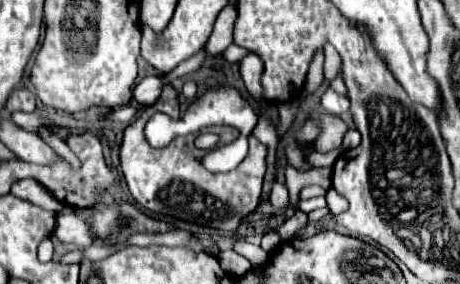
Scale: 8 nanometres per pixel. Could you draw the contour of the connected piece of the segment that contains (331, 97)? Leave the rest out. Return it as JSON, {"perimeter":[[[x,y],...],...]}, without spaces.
{"perimeter":[[[327,89],[327,91],[323,93],[323,97],[321,97],[321,107],[325,109],[325,113],[339,117],[341,113],[349,111],[349,99],[337,95],[333,89]]]}

